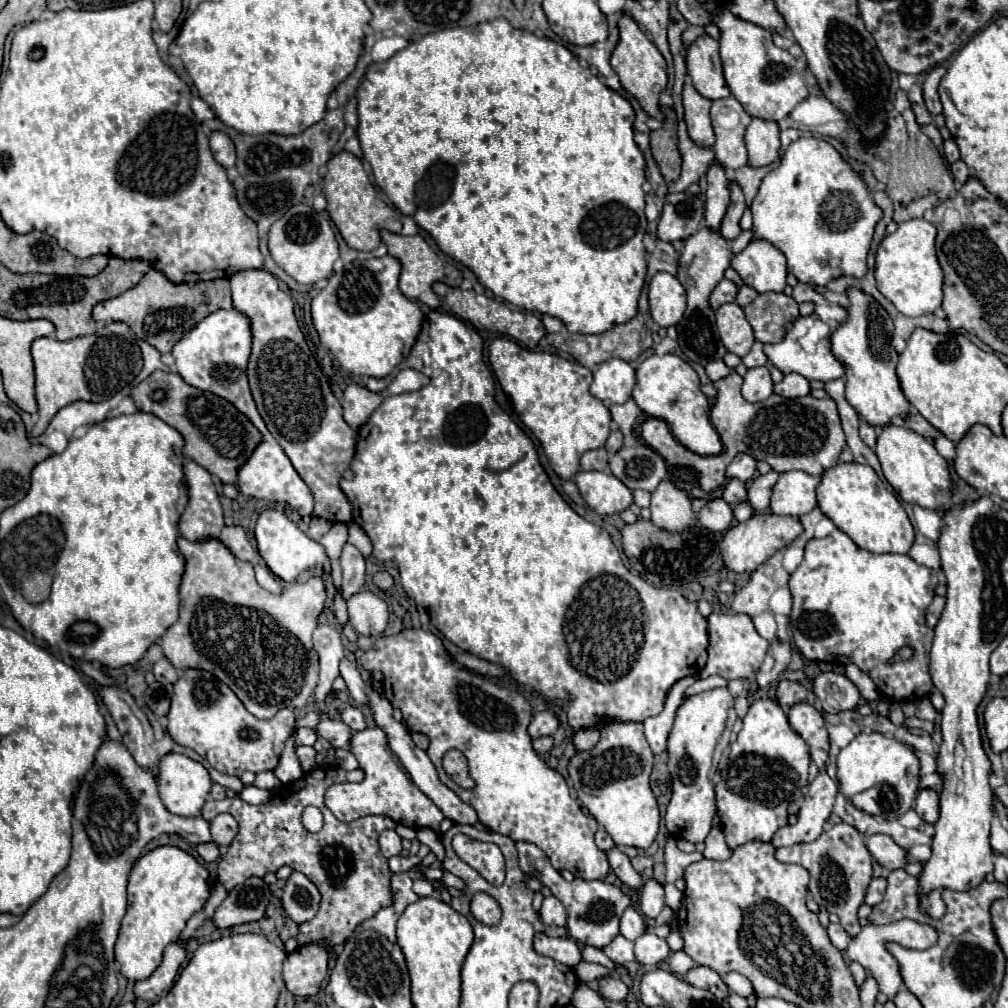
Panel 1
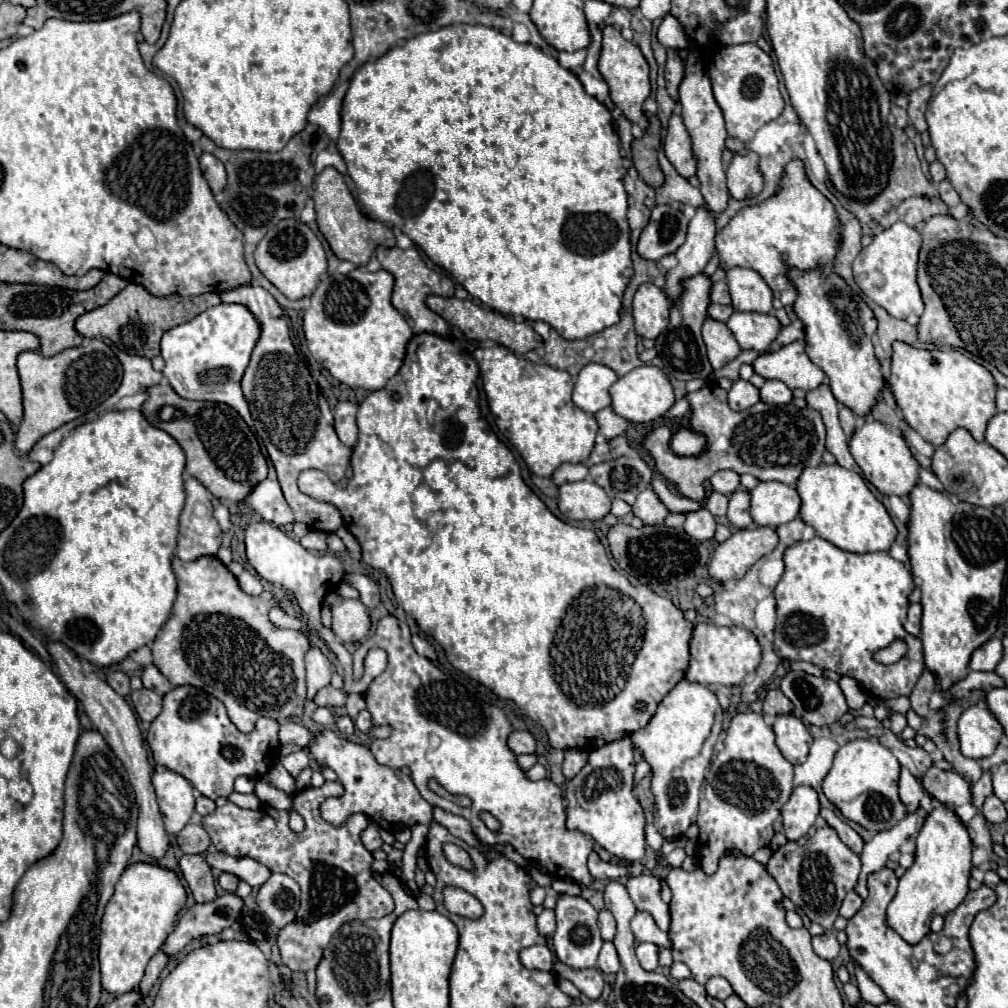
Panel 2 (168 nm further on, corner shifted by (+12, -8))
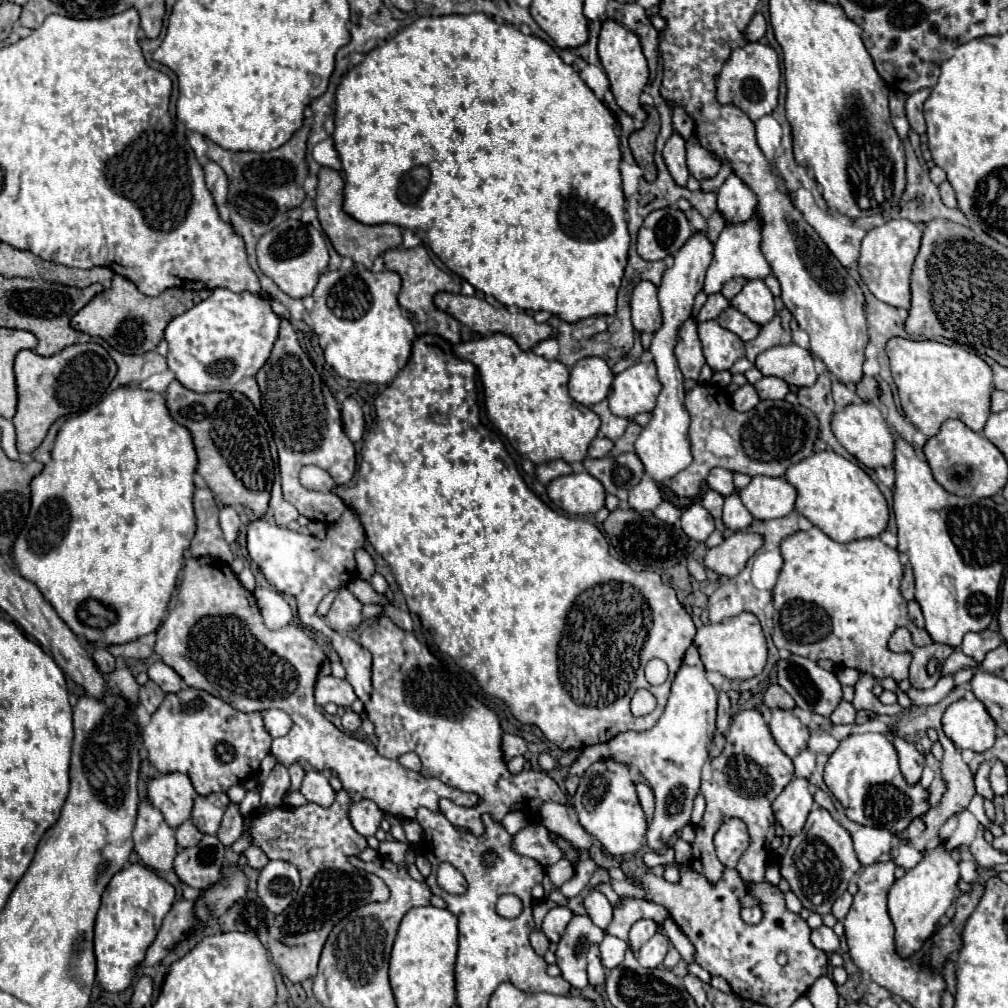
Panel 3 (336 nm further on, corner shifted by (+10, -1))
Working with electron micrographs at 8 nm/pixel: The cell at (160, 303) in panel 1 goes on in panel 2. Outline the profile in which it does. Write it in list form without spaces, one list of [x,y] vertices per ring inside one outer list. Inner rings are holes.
[[[129,283],[121,293],[117,293],[107,305],[103,305],[103,307],[97,307],[97,309],[93,309],[93,311],[89,311],[89,313],[83,313],[79,319],[77,319],[77,323],[75,323],[75,329],[83,335],[83,337],[97,337],[97,335],[103,335],[103,337],[107,337],[107,339],[111,339],[119,349],[123,349],[123,351],[127,351],[129,355],[141,355],[141,357],[157,357],[159,355],[159,341],[161,341],[161,335],[165,333],[165,331],[169,331],[169,329],[173,329],[173,327],[177,327],[177,325],[181,325],[181,323],[185,323],[187,319],[193,319],[195,315],[199,315],[201,311],[205,311],[207,307],[211,307],[211,305],[219,305],[221,303],[221,299],[219,299],[219,295],[215,295],[215,293],[205,293],[205,295],[201,295],[201,297],[193,297],[191,301],[189,299],[183,299],[181,301],[181,297],[177,297],[177,295],[173,295],[173,297],[153,297],[143,285],[139,285],[139,283]]]

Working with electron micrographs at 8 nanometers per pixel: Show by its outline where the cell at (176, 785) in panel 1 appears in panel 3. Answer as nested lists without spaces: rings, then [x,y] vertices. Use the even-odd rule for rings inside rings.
[[[173,772],[151,778],[147,786],[147,798],[155,806],[171,828],[181,826],[191,816],[195,790],[185,774]]]

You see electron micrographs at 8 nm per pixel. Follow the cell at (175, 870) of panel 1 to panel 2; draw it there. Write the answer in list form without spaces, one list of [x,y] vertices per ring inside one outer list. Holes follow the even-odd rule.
[[[135,863],[123,871],[101,921],[99,965],[103,989],[123,995],[141,983],[149,959],[161,949],[185,905],[187,891],[175,871],[155,863]]]

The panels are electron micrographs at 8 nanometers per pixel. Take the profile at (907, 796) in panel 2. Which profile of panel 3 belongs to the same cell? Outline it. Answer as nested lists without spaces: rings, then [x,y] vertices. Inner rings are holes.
[[[891,734],[893,736],[893,744],[895,744],[895,750],[899,754],[899,766],[901,766],[901,774],[905,776],[905,780],[909,784],[915,784],[919,782],[921,778],[921,772],[923,772],[923,766],[925,766],[925,754],[923,750],[909,742],[907,738],[899,736],[899,734]]]

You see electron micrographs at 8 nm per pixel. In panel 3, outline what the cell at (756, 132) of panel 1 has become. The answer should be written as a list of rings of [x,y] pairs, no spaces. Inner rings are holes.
[[[731,174],[717,190],[717,210],[725,224],[741,224],[751,220],[755,206],[757,198],[745,184],[741,184],[741,178],[735,174]]]

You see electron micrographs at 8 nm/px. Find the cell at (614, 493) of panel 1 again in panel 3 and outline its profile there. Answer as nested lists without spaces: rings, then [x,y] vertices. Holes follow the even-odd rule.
[[[589,472],[555,478],[547,486],[547,494],[567,514],[595,514],[605,506],[605,488]]]

